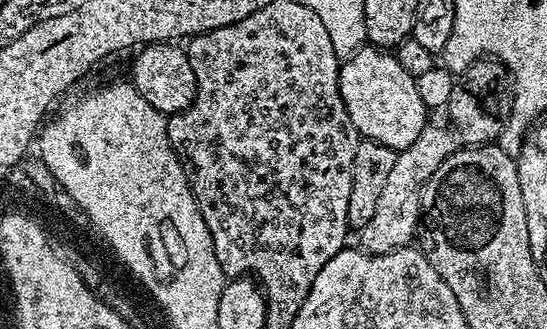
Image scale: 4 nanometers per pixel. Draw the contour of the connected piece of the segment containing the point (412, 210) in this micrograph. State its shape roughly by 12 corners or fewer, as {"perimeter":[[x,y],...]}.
{"perimeter":[[425,125],[397,154],[374,217],[359,228],[369,255],[409,246],[420,195],[458,150],[451,126]]}

